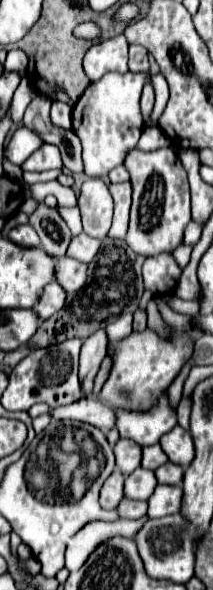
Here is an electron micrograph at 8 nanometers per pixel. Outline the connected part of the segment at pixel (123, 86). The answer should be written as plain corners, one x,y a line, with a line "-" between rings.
107,73
99,81
93,81
79,101
73,107
73,131
83,143
83,163
87,177
105,179
107,173
121,163
107,163
107,157
113,161
123,161
127,149
133,149
143,133
143,115
139,107
141,89
145,77
143,73

